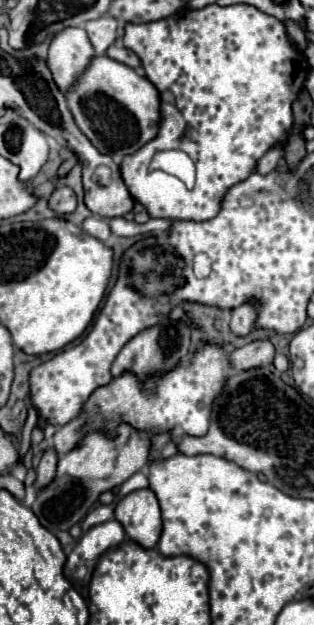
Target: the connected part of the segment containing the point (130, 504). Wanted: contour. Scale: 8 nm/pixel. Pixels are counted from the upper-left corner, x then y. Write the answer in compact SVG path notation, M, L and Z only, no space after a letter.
M150 488L120 498L114 508L114 518L122 524L132 542L146 550L156 548L162 532L162 518L158 498Z

